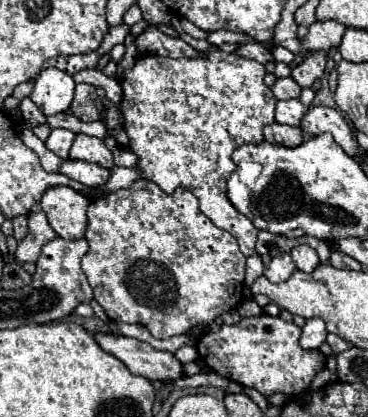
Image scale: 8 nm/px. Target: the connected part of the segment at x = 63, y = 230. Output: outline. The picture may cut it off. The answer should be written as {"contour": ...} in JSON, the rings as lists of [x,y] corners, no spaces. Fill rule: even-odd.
{"contour":[[[54,186],[44,192],[40,206],[52,230],[66,240],[78,240],[86,232],[86,208],[90,200],[70,186]]]}

